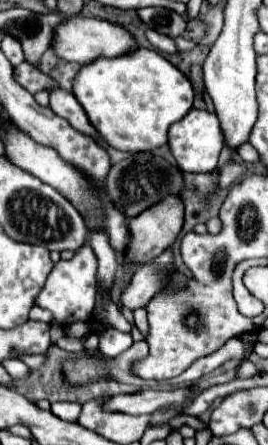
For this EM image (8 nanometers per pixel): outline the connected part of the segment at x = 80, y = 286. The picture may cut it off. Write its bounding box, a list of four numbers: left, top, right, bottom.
[36,243,98,325]

